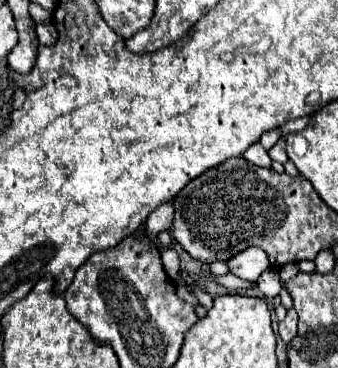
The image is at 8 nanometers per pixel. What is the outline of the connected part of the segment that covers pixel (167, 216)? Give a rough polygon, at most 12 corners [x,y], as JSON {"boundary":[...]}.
{"boundary":[[162,204],[144,222],[146,234],[156,238],[170,228],[172,204]]}

